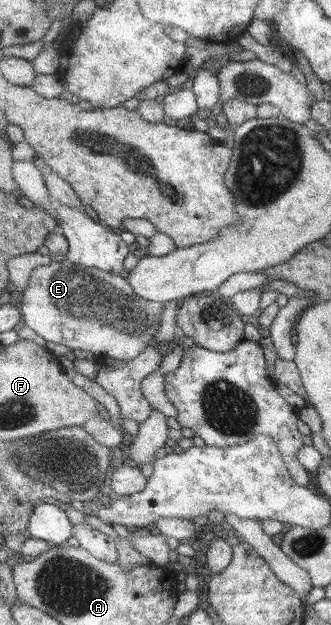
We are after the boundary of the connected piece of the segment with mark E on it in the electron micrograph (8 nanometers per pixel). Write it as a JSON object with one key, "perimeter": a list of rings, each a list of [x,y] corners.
{"perimeter":[[[67,258],[61,262],[53,262],[48,266],[36,268],[32,272],[30,285],[19,296],[19,305],[25,325],[41,336],[47,344],[54,343],[66,346],[70,351],[88,351],[99,358],[106,355],[123,362],[137,358],[156,340],[160,327],[160,319],[164,313],[164,304],[154,300],[146,300],[132,289],[127,273],[114,275],[102,270],[78,266]]]}

